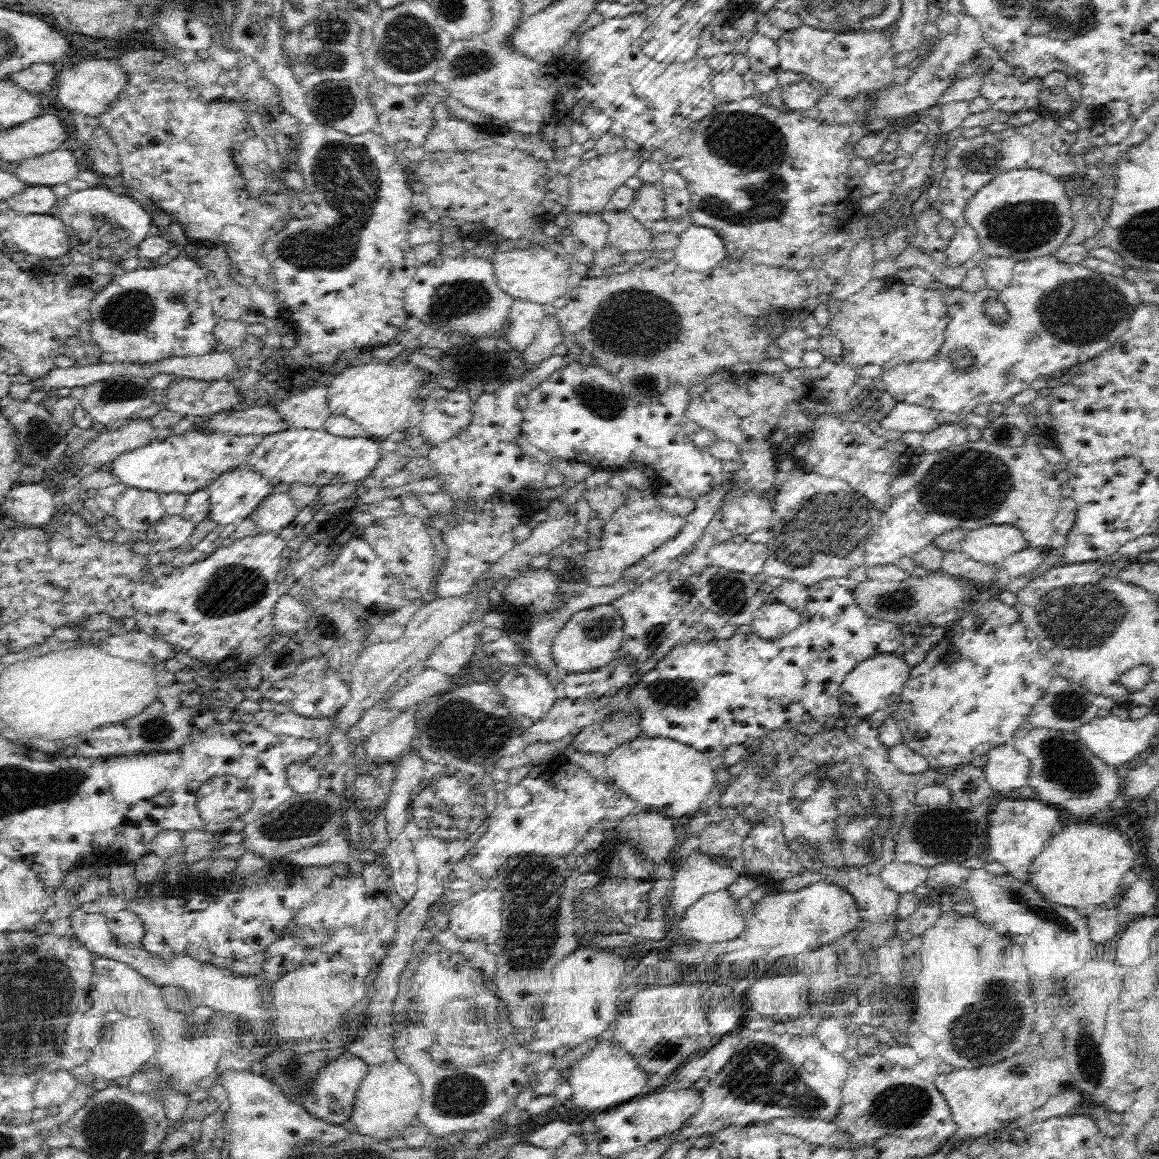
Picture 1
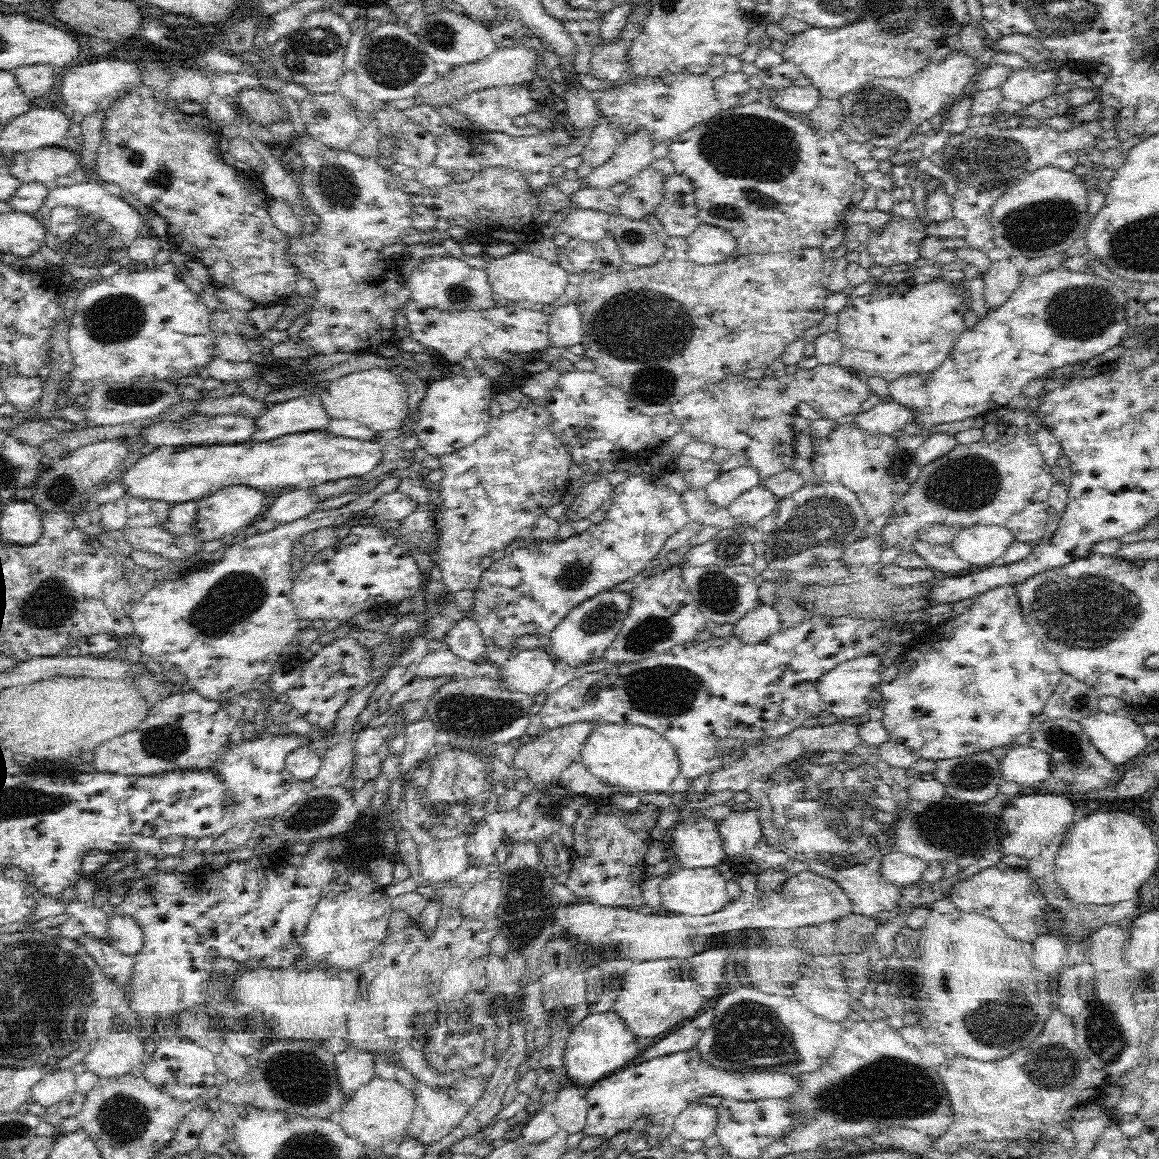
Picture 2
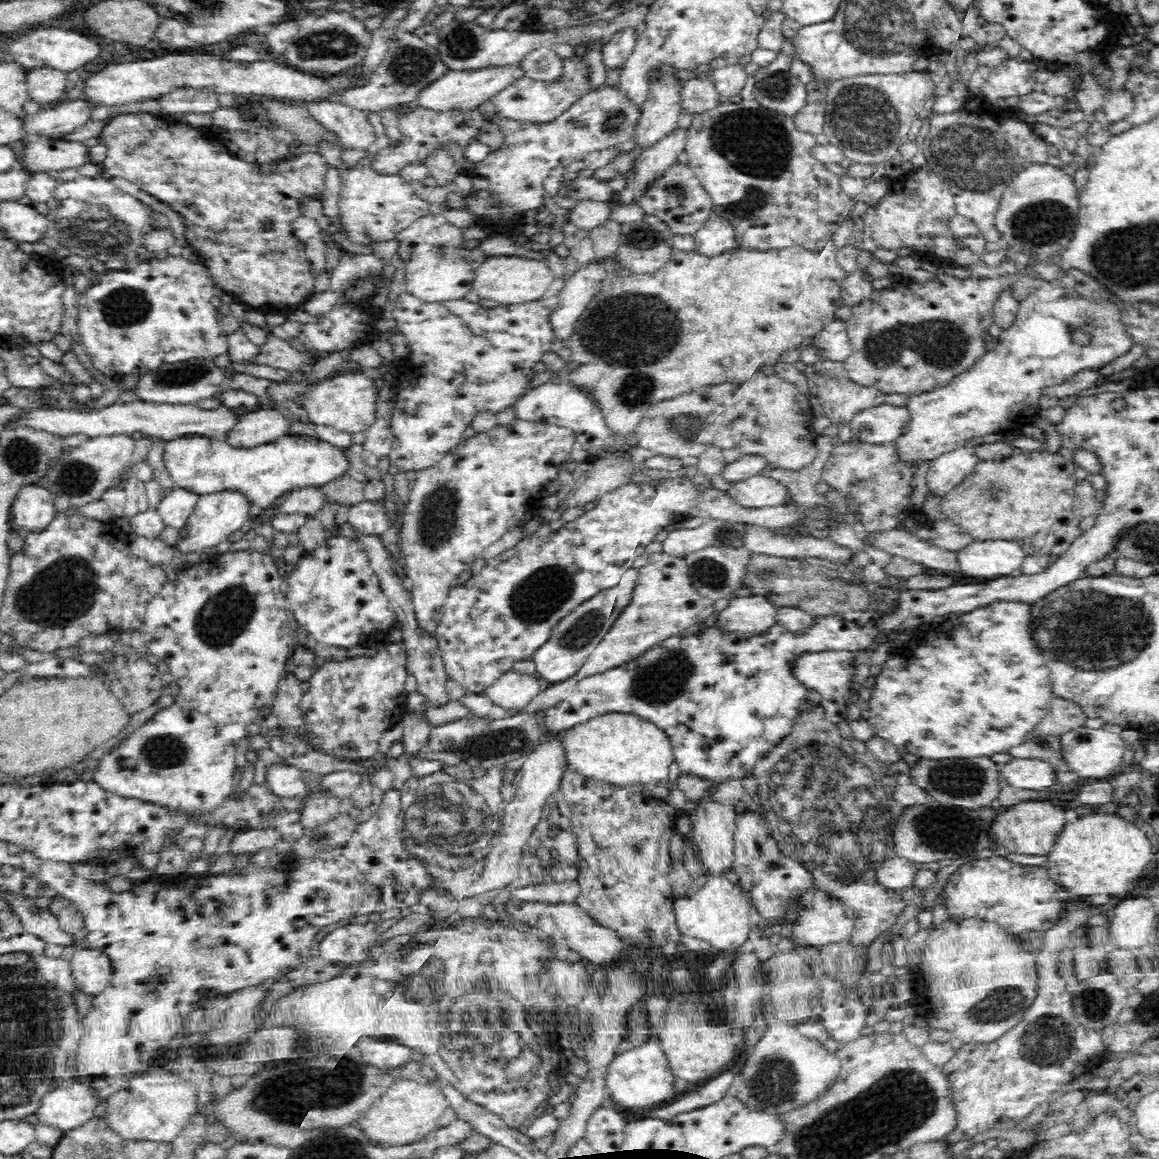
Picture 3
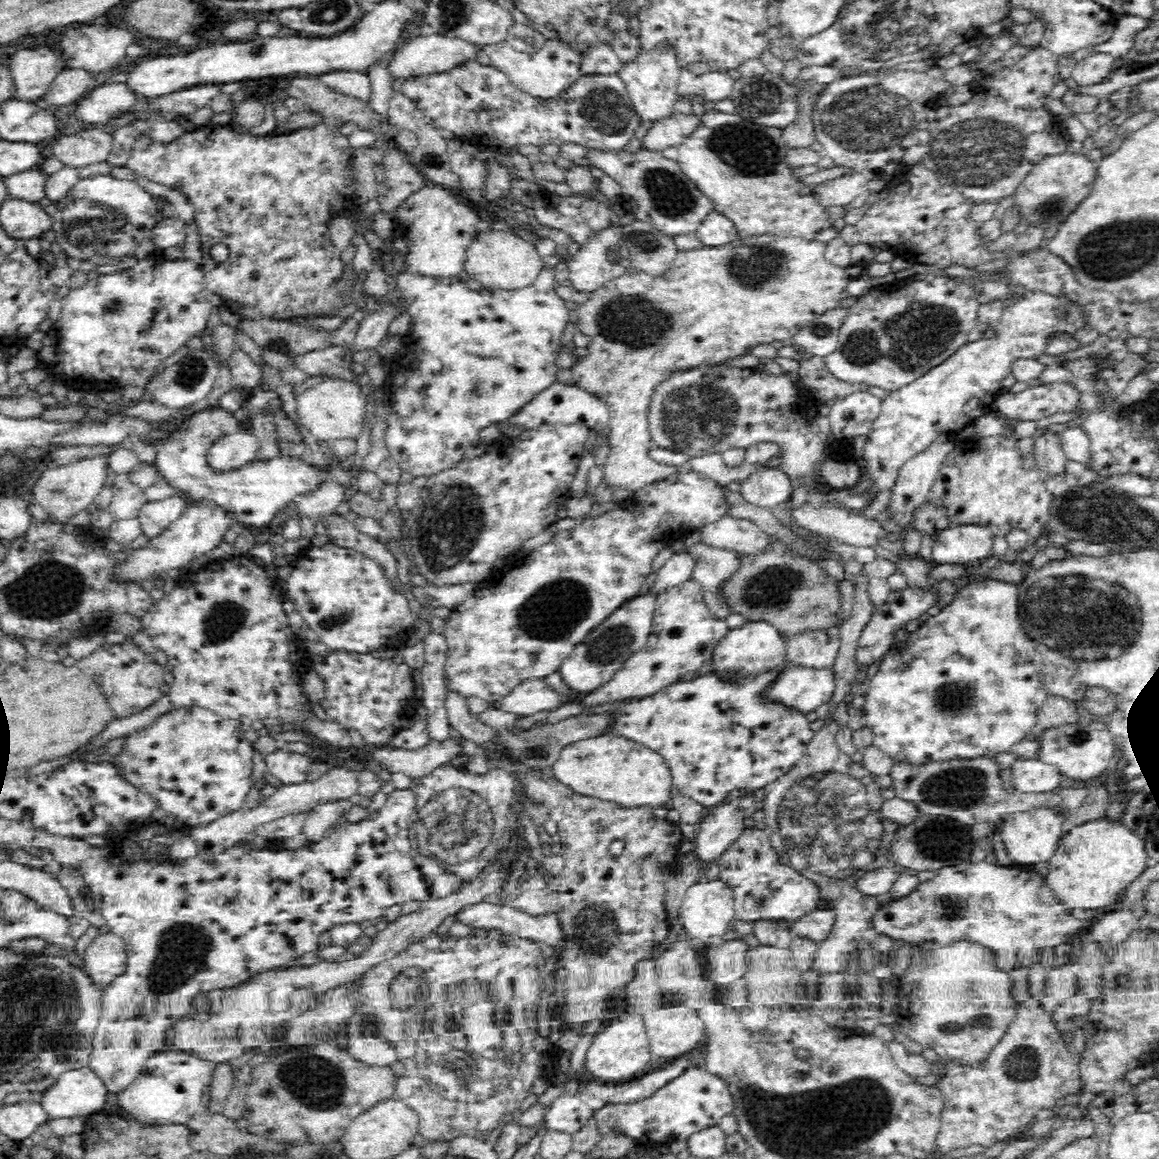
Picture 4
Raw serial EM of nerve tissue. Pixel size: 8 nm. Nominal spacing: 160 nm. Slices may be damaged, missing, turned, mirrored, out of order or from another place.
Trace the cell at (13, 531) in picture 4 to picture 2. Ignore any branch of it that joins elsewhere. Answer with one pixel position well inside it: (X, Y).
(22, 524)

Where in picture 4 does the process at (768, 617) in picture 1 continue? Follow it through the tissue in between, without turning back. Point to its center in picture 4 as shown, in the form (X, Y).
(756, 648)

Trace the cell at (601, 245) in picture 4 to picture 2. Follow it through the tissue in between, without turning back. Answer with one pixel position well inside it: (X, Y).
(566, 330)

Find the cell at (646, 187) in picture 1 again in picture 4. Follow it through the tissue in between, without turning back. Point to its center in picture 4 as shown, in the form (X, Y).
(671, 133)

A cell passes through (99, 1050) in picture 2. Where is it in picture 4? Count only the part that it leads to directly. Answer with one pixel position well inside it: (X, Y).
(78, 1093)

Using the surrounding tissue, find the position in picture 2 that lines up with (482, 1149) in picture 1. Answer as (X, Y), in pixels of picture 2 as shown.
(476, 1147)

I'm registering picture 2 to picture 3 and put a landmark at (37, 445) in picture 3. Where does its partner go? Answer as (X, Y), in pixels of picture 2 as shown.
(16, 464)

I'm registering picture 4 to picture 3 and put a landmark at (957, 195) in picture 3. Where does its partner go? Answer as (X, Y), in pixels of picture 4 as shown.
(961, 191)

